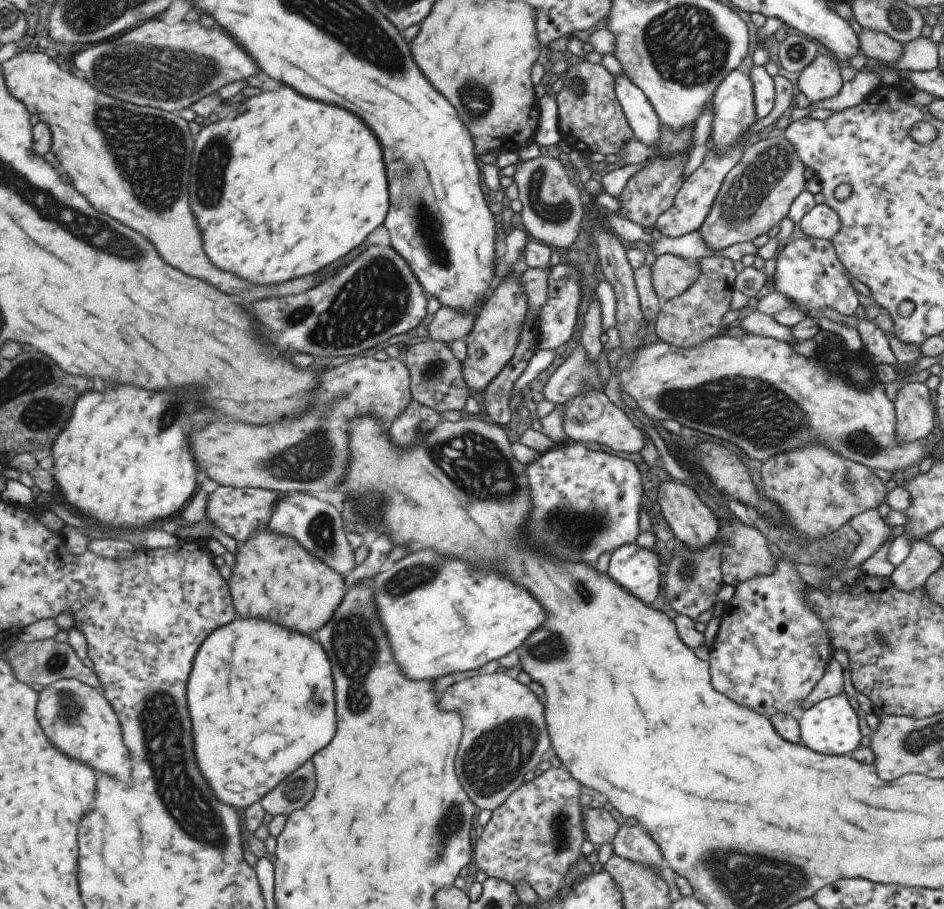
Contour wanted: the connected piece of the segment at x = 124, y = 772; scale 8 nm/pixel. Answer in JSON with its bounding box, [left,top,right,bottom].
[35,679,130,780]

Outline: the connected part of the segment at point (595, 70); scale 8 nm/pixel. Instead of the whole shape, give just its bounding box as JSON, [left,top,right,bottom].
[554,61,633,154]

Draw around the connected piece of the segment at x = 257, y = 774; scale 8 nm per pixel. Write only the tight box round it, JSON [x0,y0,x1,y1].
[187,620,337,808]

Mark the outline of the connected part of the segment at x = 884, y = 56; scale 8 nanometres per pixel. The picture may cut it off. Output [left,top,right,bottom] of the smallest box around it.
[856,29,903,64]

